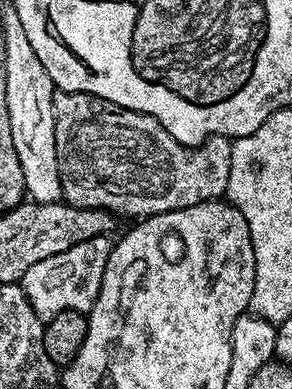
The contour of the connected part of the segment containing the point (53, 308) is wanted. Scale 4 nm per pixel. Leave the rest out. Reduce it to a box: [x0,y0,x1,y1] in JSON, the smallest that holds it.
[20,236,113,323]

